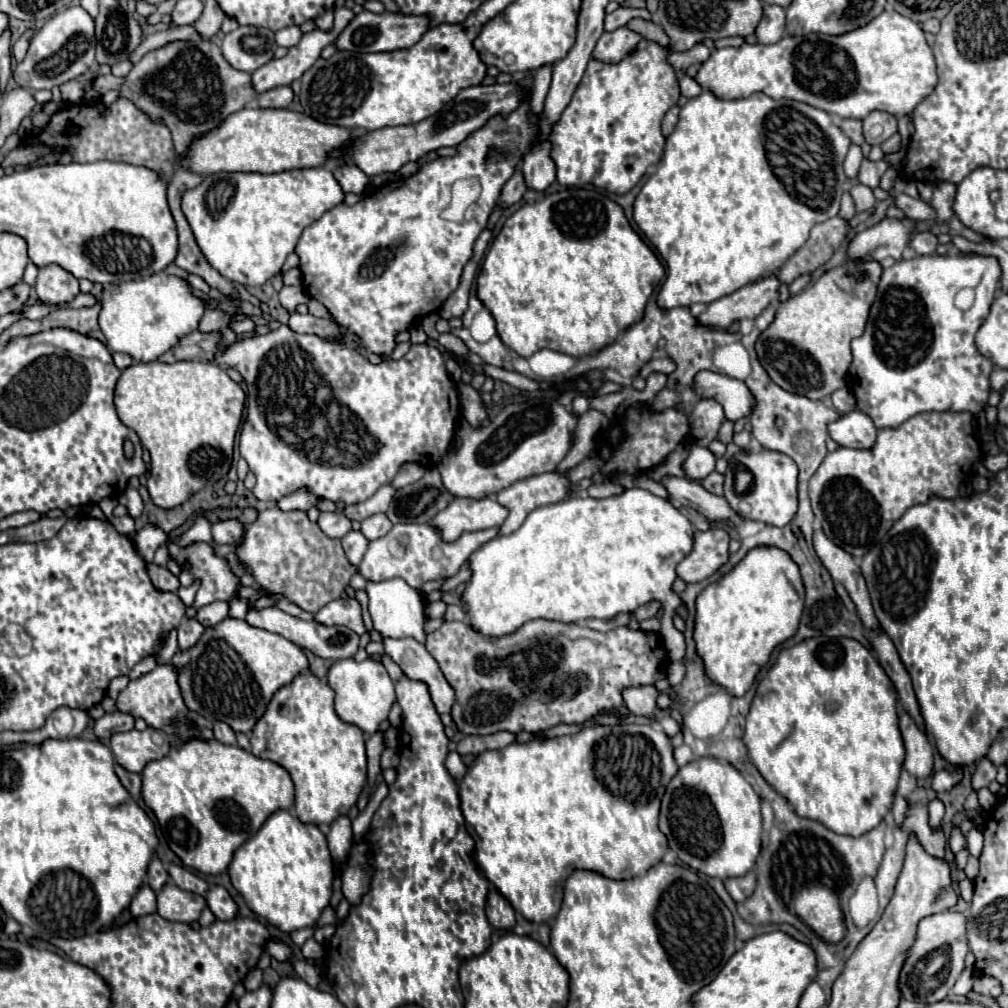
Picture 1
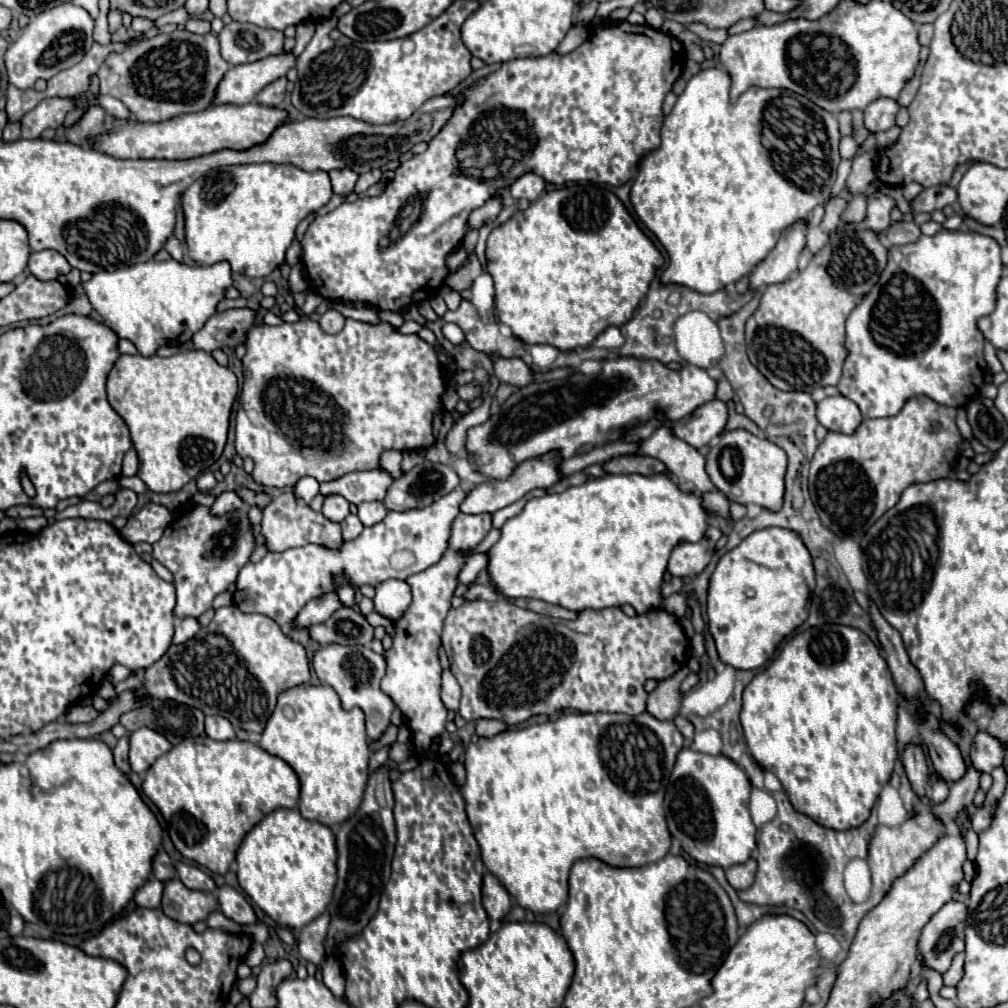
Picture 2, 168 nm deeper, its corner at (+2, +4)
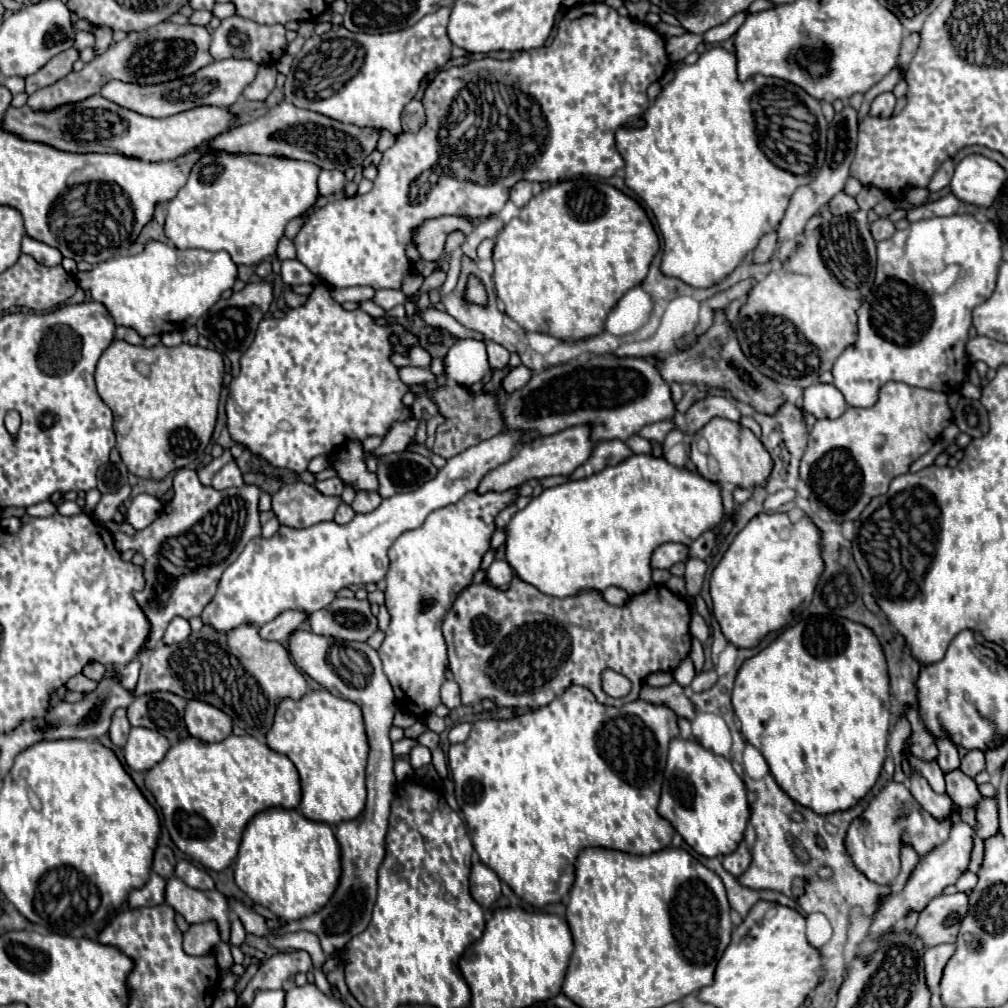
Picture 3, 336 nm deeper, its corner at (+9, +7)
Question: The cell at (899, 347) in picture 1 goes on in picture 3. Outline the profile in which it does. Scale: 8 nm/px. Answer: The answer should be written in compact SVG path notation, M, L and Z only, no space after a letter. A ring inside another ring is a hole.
M950 215L950 217L932 217L932 219L922 219L922 221L916 221L916 223L910 223L908 229L902 229L902 231L896 231L894 237L886 239L886 241L880 241L878 243L878 269L876 269L876 277L874 277L874 287L872 287L872 293L866 295L866 299L862 301L860 309L858 309L858 337L852 345L846 347L846 351L836 359L834 367L832 367L832 375L834 375L834 387L844 395L846 403L850 407L872 407L876 401L878 401L878 393L880 393L880 387L886 385L888 381L902 381L906 385L912 385L912 387L922 387L922 389L932 389L932 391L942 391L942 393L954 393L962 387L966 375L968 375L968 369L970 369L970 359L966 355L966 343L970 341L970 327L972 327L972 309L984 301L990 299L992 291L994 291L994 285L996 285L996 275L998 275L998 267L1000 267L1000 261L1002 261L1002 241L1000 233L996 231L996 227L992 223L980 223L976 221L972 215ZM956 263L960 267L960 275L956 279L956 283L944 293L934 293L930 283L928 283L928 273L940 273L944 271L948 265Z

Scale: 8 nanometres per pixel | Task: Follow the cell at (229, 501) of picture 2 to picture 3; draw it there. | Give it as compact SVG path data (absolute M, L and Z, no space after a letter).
M234 461L224 465L212 479L212 487L216 491L224 491L224 489L230 489L230 487L242 487L242 485L244 485L242 473L240 473L240 469L236 467Z

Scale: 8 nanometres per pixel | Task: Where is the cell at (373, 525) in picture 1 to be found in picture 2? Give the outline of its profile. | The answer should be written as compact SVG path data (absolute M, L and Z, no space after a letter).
M365 502L365 504L359 504L357 514L359 514L359 520L363 522L363 526L373 526L385 518L387 508L383 506L383 502Z

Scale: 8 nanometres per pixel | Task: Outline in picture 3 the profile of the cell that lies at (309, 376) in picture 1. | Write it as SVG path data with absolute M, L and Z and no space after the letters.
M316 285L312 293L310 294L310 301L306 301L306 305L298 307L298 309L290 309L286 313L286 317L282 319L262 319L260 321L260 327L256 331L256 337L252 341L252 345L248 347L248 351L244 351L244 355L240 357L240 373L238 377L232 379L230 383L230 397L236 401L238 407L244 409L242 415L234 415L234 417L228 417L228 429L230 429L230 437L234 443L246 447L252 455L258 455L262 457L264 461L268 461L272 467L282 467L282 469L290 469L294 473L304 473L310 459L318 457L318 455L330 455L334 449L342 447L346 441L364 441L368 437L384 437L390 427L396 423L396 421L406 421L410 419L410 409L402 403L402 397L410 391L410 387L400 379L398 375L398 367L390 361L390 357L396 353L394 351L394 345L392 345L392 335L398 337L400 345L406 347L408 351L412 347L418 345L418 335L414 335L410 329L398 325L398 323L390 323L390 325L376 325L376 321L364 313L362 309L356 309L356 311L344 311L342 305L334 303L334 299L331 297L328 287L322 287L322 285Z

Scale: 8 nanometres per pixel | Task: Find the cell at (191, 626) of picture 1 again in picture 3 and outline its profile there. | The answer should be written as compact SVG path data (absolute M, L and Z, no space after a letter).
M176 617L176 619L172 619L172 623L168 625L168 629L164 631L164 639L162 639L162 641L164 641L166 645L180 643L180 641L184 641L190 633L192 633L192 629L190 629L188 619L184 619L184 617Z

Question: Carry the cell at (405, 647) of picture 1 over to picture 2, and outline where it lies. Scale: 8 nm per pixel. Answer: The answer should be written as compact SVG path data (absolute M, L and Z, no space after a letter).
M443 670L443 686L441 686L441 700L447 710L457 712L461 700L461 686L449 670Z

